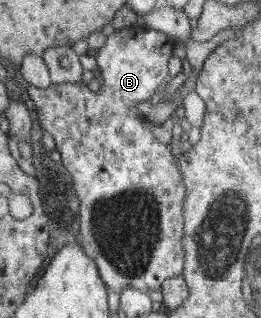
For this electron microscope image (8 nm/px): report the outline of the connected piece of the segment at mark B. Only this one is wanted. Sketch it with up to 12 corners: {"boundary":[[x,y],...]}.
{"boundary":[[115,29],[102,86],[28,83],[110,291],[184,273],[183,171],[140,105],[174,41]]}

